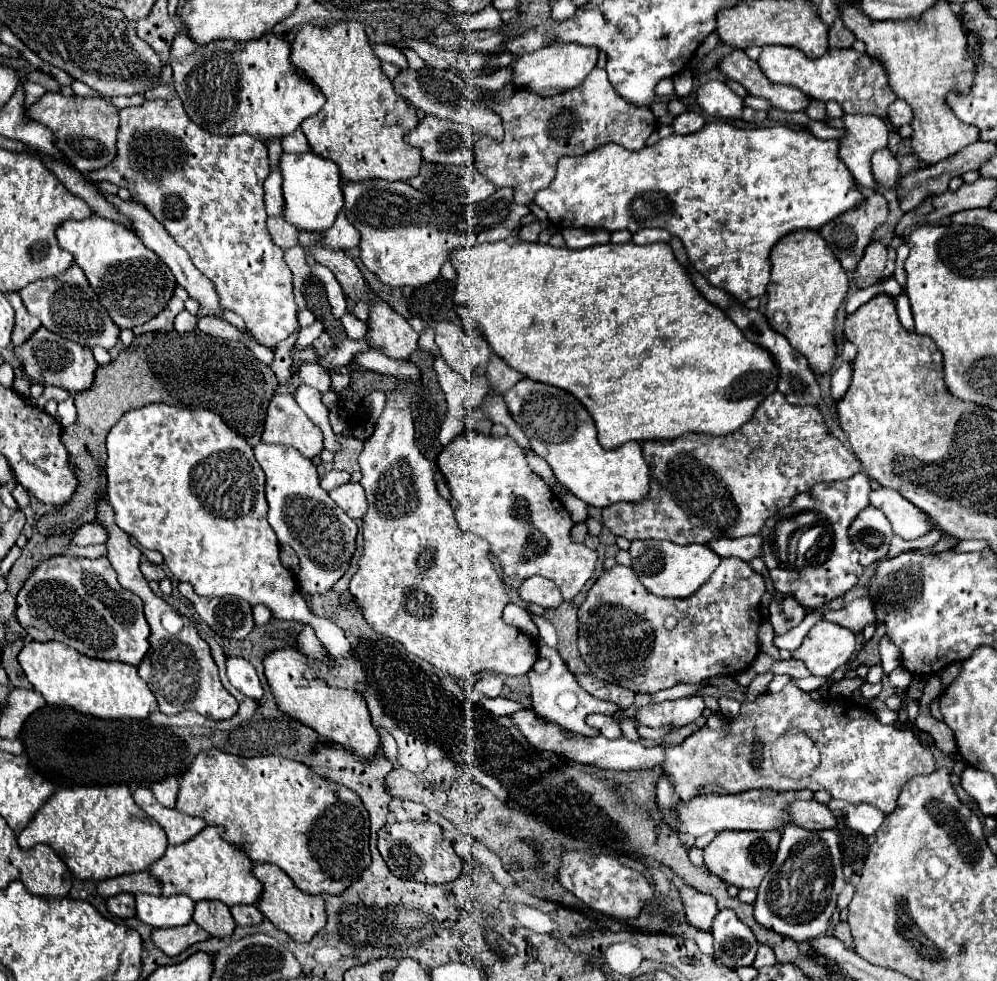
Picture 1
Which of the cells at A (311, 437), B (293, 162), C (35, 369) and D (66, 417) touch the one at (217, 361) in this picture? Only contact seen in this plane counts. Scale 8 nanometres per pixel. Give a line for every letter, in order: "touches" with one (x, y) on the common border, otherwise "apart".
A: touches (264, 418)
B: apart
C: touches (90, 384)
D: touches (75, 412)

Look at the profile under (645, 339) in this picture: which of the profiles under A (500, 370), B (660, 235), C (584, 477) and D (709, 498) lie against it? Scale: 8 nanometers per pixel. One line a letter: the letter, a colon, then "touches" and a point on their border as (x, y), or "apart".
A: touches (508, 364)
B: touches (649, 243)
C: touches (586, 409)
D: touches (713, 433)

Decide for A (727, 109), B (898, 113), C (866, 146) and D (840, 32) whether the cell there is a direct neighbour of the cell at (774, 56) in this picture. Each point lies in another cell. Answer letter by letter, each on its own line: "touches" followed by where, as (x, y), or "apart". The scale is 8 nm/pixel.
A: apart
B: touches (888, 114)
C: touches (872, 115)
D: touches (840, 48)

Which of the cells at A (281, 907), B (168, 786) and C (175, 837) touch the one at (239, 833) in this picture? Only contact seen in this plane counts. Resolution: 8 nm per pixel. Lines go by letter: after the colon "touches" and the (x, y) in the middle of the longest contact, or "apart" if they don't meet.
A: touches (288, 877)
B: touches (177, 792)
C: touches (190, 815)

